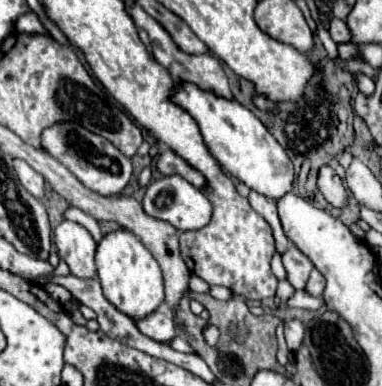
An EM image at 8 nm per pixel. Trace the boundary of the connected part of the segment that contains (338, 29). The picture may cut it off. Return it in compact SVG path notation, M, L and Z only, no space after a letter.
M333 17L329 23L331 23L329 33L331 33L331 37L333 37L335 43L351 43L351 31L349 31L349 27L347 27L345 21Z

